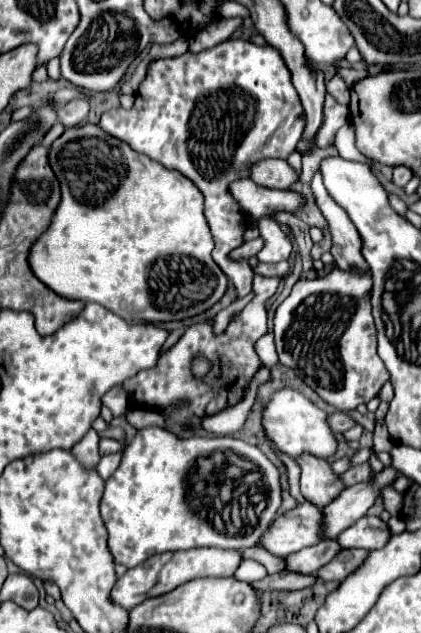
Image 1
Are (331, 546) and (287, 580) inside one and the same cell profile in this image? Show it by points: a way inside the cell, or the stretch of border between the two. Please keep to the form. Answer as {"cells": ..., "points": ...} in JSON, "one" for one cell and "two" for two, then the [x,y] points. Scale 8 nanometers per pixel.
{"cells":"two","points":[[286,569],[295,572],[300,572],[301,574],[316,573]]}

